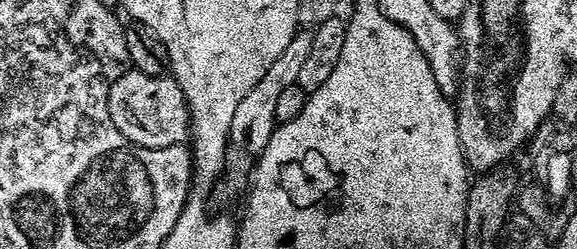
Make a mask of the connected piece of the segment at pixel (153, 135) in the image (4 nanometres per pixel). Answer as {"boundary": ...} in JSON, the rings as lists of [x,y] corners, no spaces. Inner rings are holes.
{"boundary":[[[126,70],[108,89],[108,113],[112,113],[112,125],[116,125],[128,141],[148,149],[183,145],[192,135],[190,106],[180,85],[169,74],[149,75],[143,71]]]}

